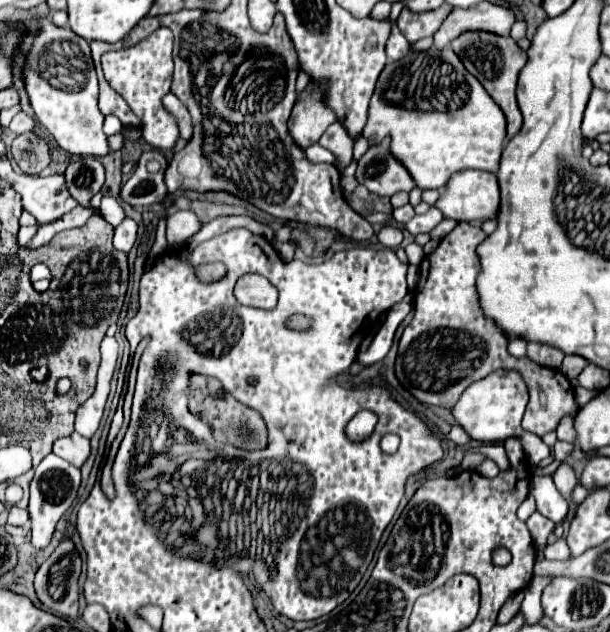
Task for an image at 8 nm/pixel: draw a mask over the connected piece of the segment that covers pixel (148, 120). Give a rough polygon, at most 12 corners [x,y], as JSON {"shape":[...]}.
{"shape":[[165,27],[101,57],[107,83],[143,121],[143,139],[179,139],[161,99],[173,73]]}

